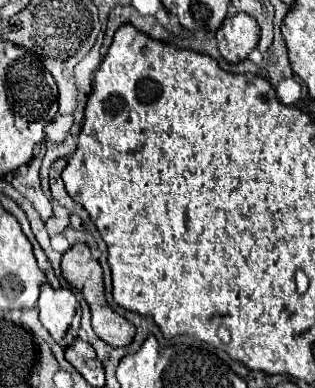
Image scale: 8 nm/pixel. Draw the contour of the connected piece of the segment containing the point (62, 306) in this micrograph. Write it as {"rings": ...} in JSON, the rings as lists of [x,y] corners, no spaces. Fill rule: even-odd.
{"rings":[[[50,285],[42,287],[40,299],[40,321],[62,347],[70,347],[80,329],[80,303],[70,289],[52,289]]]}

